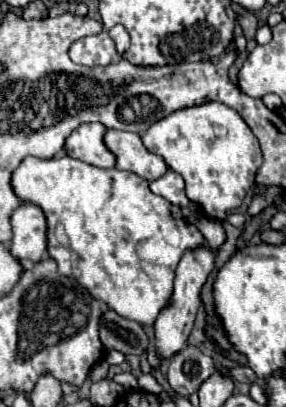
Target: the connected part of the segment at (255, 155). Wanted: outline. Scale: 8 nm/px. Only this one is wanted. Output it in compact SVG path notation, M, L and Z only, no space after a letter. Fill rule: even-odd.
M214 100L160 118L142 134L142 142L152 154L162 156L168 168L184 178L186 196L202 206L206 216L220 222L226 220L230 210L242 206L256 170L262 164L258 140L242 116L234 108Z

